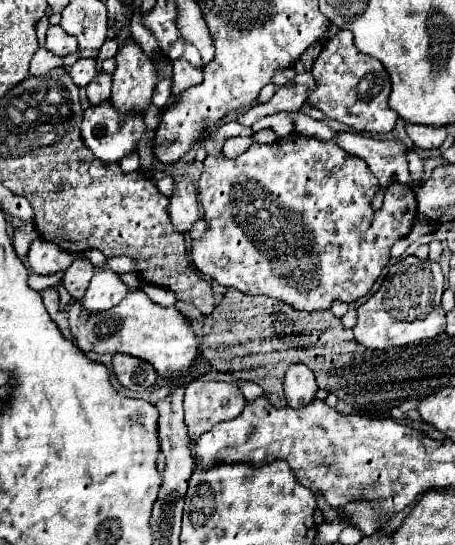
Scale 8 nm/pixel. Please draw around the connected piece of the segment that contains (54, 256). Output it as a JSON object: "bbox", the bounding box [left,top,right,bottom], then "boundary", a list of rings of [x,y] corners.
{"bbox":[28,239,74,275],"boundary":[[[36,239],[28,251],[28,263],[38,275],[54,275],[58,271],[66,271],[74,259],[74,253],[68,253],[44,239]]]}

